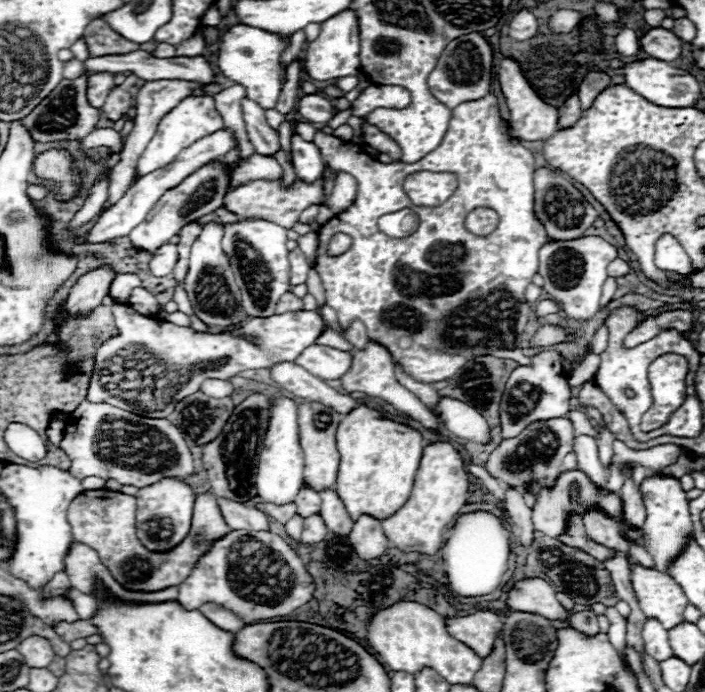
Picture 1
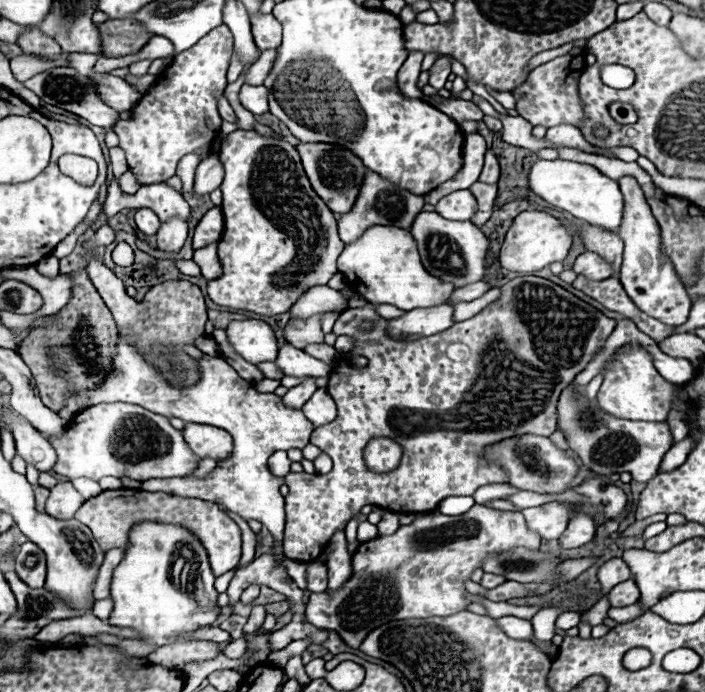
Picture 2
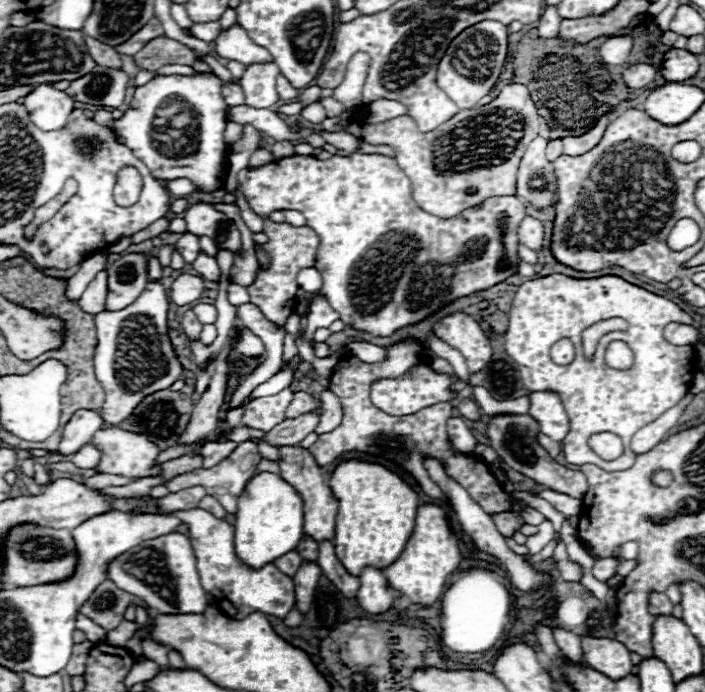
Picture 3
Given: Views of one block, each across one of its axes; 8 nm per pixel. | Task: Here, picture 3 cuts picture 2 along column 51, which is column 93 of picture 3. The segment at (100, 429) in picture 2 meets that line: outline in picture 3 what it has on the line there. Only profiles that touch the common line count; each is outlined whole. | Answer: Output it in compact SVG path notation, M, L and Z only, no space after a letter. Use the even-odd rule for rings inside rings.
M106 428L94 434L92 444L96 444L104 452L98 472L130 478L156 476L160 472L160 466L152 468L152 462L156 460L160 450L142 434Z

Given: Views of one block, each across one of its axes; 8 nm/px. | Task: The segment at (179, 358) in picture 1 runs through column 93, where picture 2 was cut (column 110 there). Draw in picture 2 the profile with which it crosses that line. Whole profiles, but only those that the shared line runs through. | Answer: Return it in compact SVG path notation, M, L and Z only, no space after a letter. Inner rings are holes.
M120 338L114 358L114 372L108 374L106 382L94 392L82 392L68 398L66 408L58 414L70 420L80 410L100 402L128 402L144 406L146 410L168 418L176 416L192 424L212 424L230 432L238 450L234 450L234 454L230 454L226 460L220 460L206 478L150 480L142 484L142 490L166 492L184 498L202 498L222 504L246 522L262 522L272 532L274 542L280 542L284 538L286 522L284 496L280 494L284 478L274 476L268 470L268 458L276 450L303 449L310 441L310 432L314 430L314 426L306 420L302 410L290 410L288 406L282 406L280 396L256 392L254 386L240 378L238 372L230 368L222 358L204 356L198 360L198 364L202 366L202 382L198 382L198 386L192 386L190 390L178 390L176 386L170 386L148 362L144 362L144 358L128 344L128 340Z

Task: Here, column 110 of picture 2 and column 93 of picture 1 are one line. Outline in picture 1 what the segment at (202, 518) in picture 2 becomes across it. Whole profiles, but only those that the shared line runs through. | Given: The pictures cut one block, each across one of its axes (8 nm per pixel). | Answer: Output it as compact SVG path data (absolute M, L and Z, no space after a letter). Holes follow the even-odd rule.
M86 490L70 502L68 522L72 526L72 536L76 542L82 542L94 548L100 554L100 560L108 566L110 574L126 588L132 590L162 590L168 586L178 586L190 576L192 568L210 546L230 532L230 526L224 522L218 508L216 496L208 490L196 496L190 532L186 538L166 552L150 552L136 538L136 498L112 492L112 490Z

